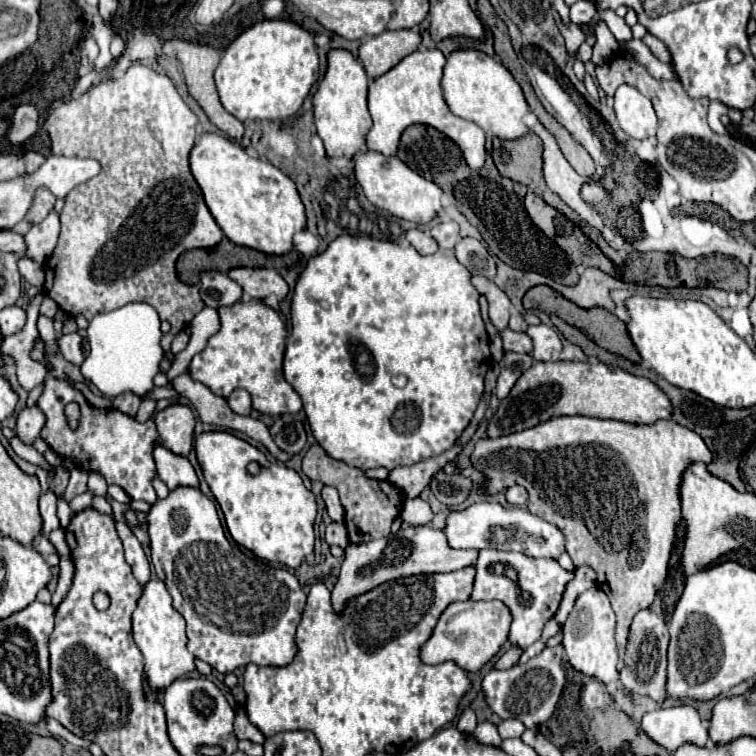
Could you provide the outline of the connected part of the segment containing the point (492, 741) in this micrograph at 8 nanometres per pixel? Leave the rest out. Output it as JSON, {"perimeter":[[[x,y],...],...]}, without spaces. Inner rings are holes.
{"perimeter":[[[479,723],[473,732],[473,736],[479,743],[487,743],[493,747],[501,745],[501,737],[499,737],[497,727],[493,723]]]}

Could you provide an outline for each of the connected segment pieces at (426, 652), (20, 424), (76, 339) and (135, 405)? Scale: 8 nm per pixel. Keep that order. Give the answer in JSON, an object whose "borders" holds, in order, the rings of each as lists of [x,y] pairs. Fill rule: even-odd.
{"borders":[[[[459,601],[451,603],[439,617],[429,641],[421,647],[421,661],[427,665],[439,665],[445,661],[457,663],[465,671],[479,671],[489,659],[497,655],[507,641],[511,625],[511,613],[501,601]]],[[[33,407],[33,409],[23,409],[17,413],[17,437],[25,443],[25,445],[33,445],[35,439],[39,437],[41,429],[45,425],[45,415]]],[[[69,333],[69,335],[61,335],[59,337],[59,349],[63,353],[63,357],[67,361],[71,361],[73,365],[81,365],[85,355],[83,355],[83,339],[79,333]]],[[[123,393],[123,395],[117,395],[113,399],[113,407],[127,413],[127,415],[131,415],[131,417],[135,417],[135,413],[139,409],[139,403],[141,403],[141,399],[133,393]]]]}

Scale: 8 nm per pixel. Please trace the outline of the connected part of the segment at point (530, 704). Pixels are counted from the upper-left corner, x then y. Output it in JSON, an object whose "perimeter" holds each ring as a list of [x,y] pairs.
{"perimeter":[[[545,647],[525,665],[515,665],[505,671],[491,669],[483,677],[481,687],[485,693],[485,703],[493,713],[497,713],[501,719],[519,719],[527,729],[537,729],[553,715],[565,687],[565,671],[561,667],[561,653],[555,655],[551,649],[553,647]]]}

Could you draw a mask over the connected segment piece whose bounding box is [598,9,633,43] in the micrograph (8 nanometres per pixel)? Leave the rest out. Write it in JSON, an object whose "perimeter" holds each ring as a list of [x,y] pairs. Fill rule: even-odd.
{"perimeter":[[[610,9],[599,10],[599,17],[603,19],[610,31],[613,33],[618,43],[628,41],[633,38],[631,28],[626,24],[624,18],[619,17]]]}

